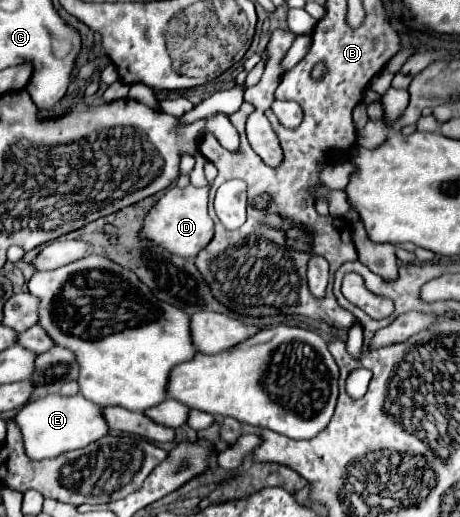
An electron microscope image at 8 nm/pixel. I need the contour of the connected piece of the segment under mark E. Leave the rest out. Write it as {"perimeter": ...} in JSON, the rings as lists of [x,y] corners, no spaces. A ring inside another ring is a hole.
{"perimeter":[[[46,394],[28,402],[16,414],[16,422],[24,434],[24,448],[32,460],[54,458],[66,450],[84,448],[108,434],[108,424],[102,416],[102,406],[86,400],[82,394],[74,396],[60,396],[60,394]]]}

